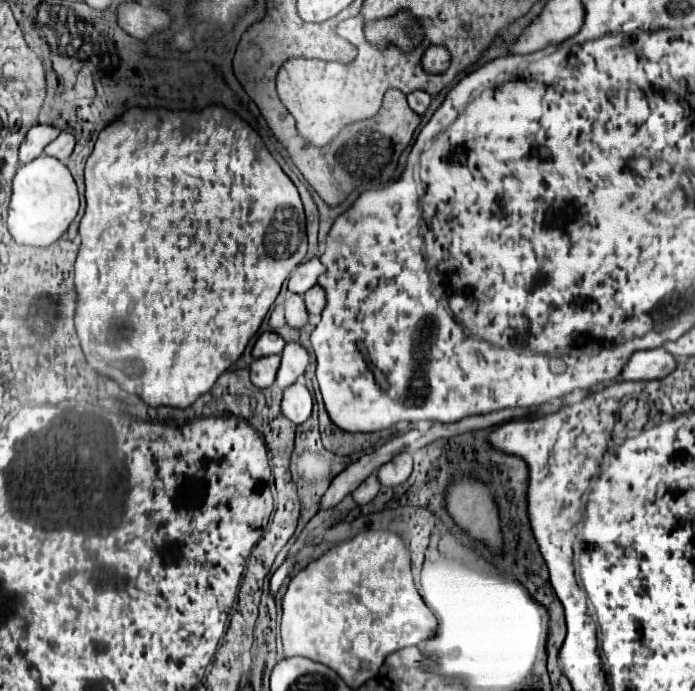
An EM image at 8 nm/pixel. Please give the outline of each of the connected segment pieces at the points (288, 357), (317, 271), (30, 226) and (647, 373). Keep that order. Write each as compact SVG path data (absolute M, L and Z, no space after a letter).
M287 343L281 353L281 367L277 371L277 385L281 389L287 389L297 381L299 375L305 373L309 365L309 353L299 343Z
M311 259L311 261L305 261L305 263L297 265L293 269L293 273L289 275L289 291L297 293L297 295L303 295L313 285L317 285L319 275L323 275L323 273L325 273L325 267L321 265L319 259Z
M41 155L23 165L13 177L13 193L9 203L7 229L15 243L25 247L49 247L65 235L67 227L79 211L77 185L65 167L55 157Z
M665 349L635 351L621 371L623 381L651 381L663 379L675 369L675 359Z

